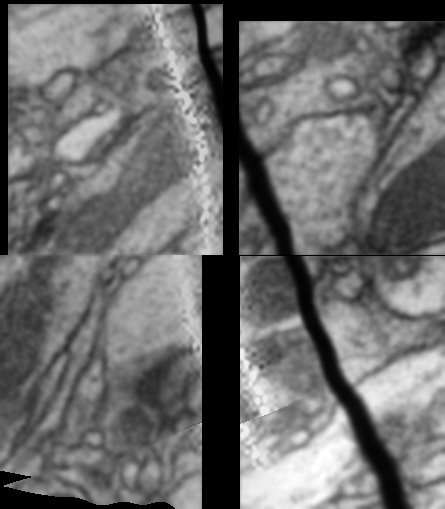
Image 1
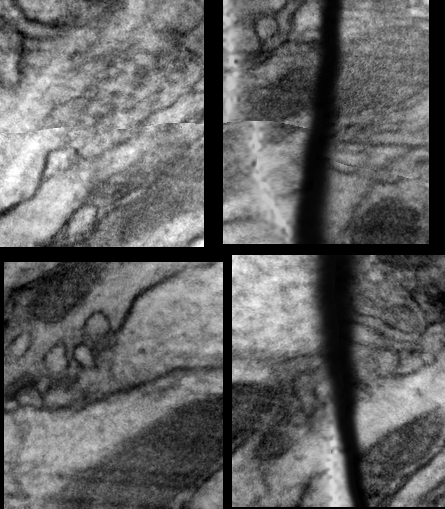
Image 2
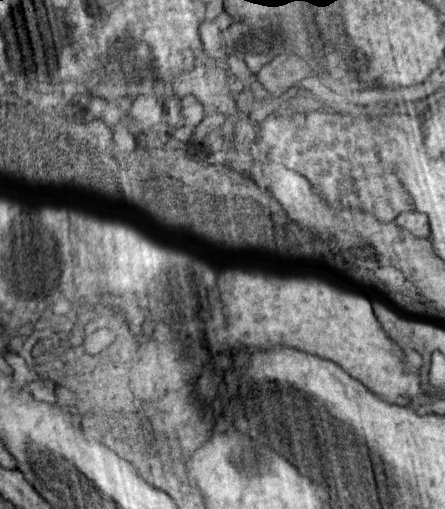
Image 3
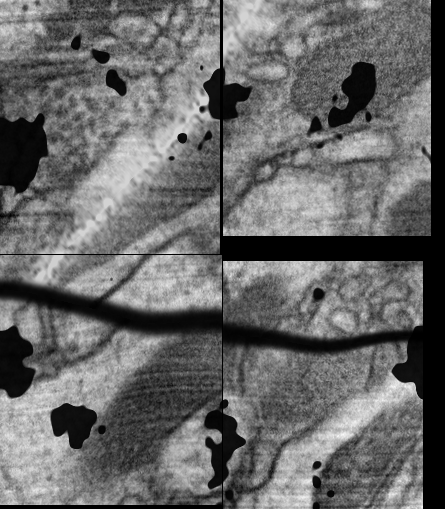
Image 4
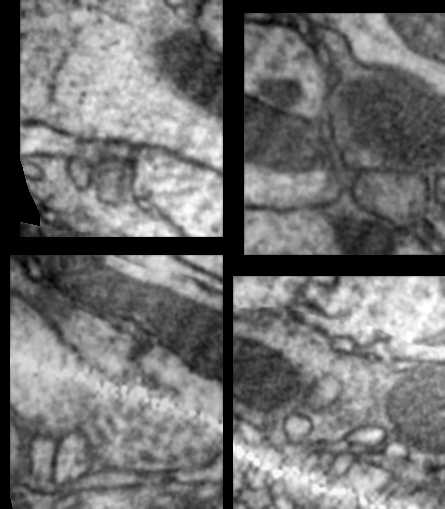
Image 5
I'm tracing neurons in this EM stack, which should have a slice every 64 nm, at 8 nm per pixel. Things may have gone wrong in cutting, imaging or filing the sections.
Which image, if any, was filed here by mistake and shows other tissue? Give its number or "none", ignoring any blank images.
none

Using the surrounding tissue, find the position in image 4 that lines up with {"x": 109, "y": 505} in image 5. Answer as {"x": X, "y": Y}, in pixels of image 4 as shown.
{"x": 15, "y": 48}

